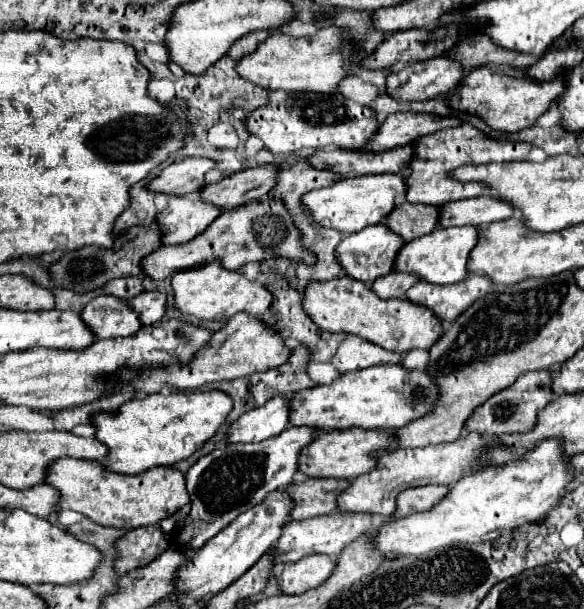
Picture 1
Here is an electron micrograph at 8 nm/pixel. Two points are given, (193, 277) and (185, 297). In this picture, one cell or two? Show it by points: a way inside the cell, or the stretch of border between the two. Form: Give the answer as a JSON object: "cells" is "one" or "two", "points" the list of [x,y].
{"cells":"one","points":[[185,277]]}

